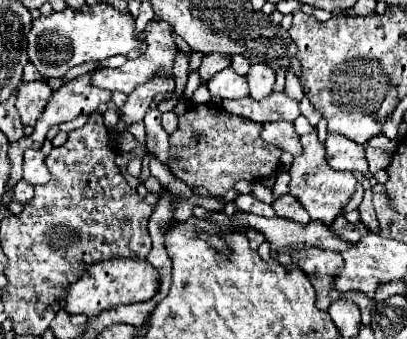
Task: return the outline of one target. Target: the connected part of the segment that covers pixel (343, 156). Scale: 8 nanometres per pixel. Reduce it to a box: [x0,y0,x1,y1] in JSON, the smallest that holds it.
[325,133,367,171]

